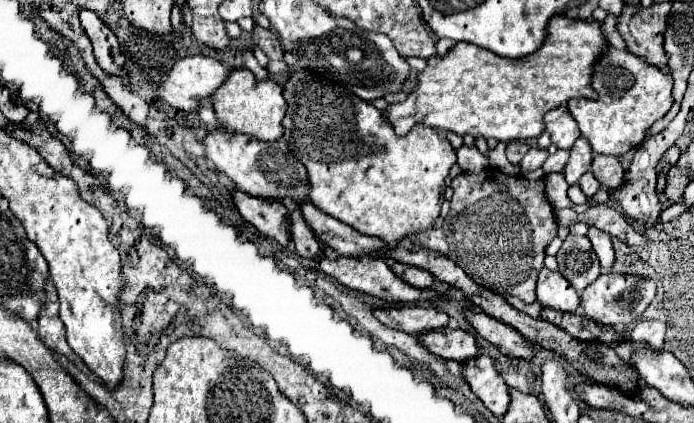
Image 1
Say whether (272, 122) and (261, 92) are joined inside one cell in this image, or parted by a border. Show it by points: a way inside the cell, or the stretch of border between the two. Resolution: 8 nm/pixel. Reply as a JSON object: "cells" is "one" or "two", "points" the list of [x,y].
{"cells":"one","points":[[265,109]]}

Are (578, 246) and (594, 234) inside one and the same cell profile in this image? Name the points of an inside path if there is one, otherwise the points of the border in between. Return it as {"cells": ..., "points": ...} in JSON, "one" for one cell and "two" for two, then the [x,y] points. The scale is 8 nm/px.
{"cells":"two","points":[[587,236],[588,239],[590,239],[591,241],[594,253],[596,253],[597,258],[599,259],[601,265],[601,273]]}

